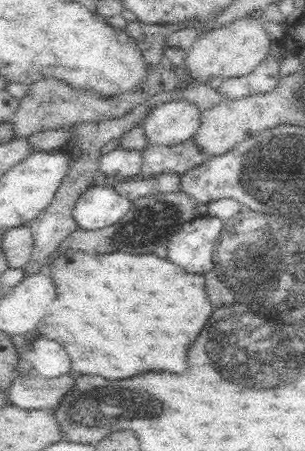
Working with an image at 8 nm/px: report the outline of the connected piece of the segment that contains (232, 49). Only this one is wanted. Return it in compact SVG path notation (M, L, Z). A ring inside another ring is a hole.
M245 17L230 24L214 28L212 32L199 34L191 50L185 56L183 69L193 83L210 84L227 78L239 78L255 71L269 55L273 42L264 27L264 19Z

